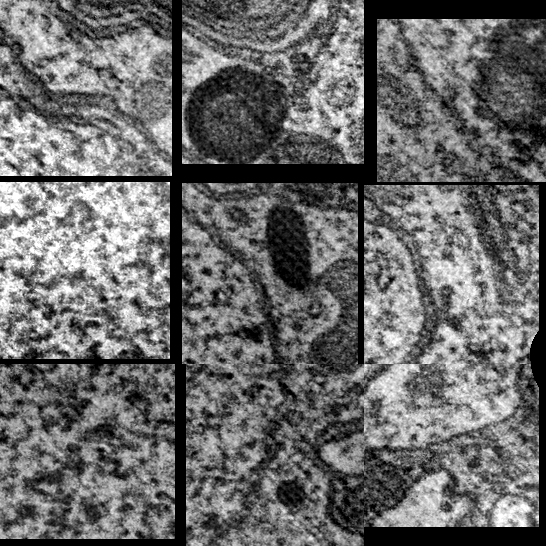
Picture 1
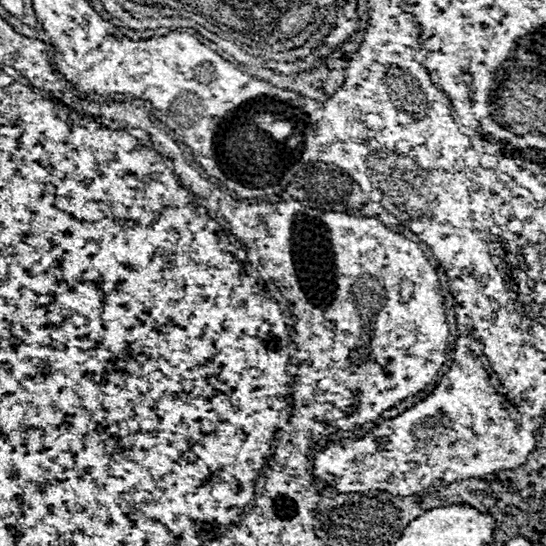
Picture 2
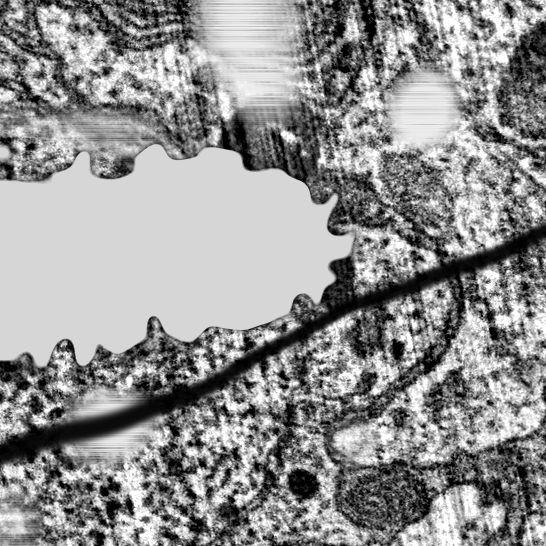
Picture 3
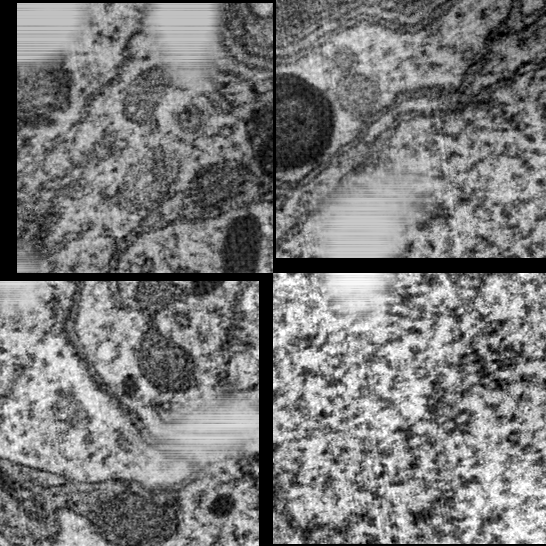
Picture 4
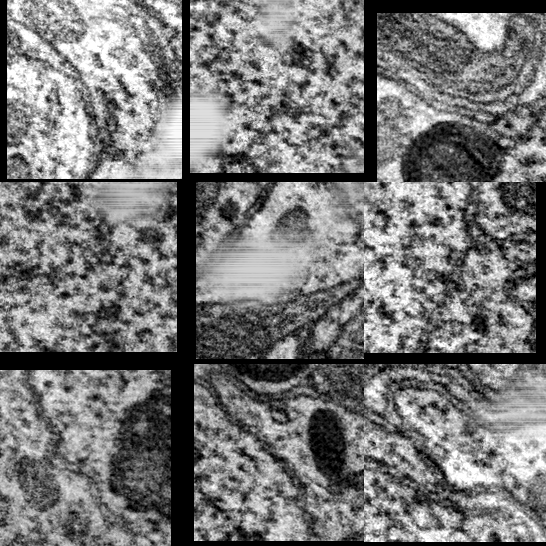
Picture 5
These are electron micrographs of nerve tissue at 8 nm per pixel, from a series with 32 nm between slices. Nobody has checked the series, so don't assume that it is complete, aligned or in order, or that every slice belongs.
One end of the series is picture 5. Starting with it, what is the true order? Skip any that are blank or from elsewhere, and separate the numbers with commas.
5, 4, 1, 3, 2

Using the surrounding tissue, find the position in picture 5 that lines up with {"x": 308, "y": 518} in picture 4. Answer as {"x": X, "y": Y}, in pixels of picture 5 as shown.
{"x": 407, "y": 346}

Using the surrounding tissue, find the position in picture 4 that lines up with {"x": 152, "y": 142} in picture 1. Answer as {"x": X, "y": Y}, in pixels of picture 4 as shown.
{"x": 357, "y": 135}

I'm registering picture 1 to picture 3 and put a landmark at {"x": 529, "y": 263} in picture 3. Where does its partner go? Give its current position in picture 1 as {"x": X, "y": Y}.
{"x": 504, "y": 277}

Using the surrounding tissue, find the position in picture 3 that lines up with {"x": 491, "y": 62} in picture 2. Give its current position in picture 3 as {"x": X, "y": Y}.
{"x": 500, "y": 64}

